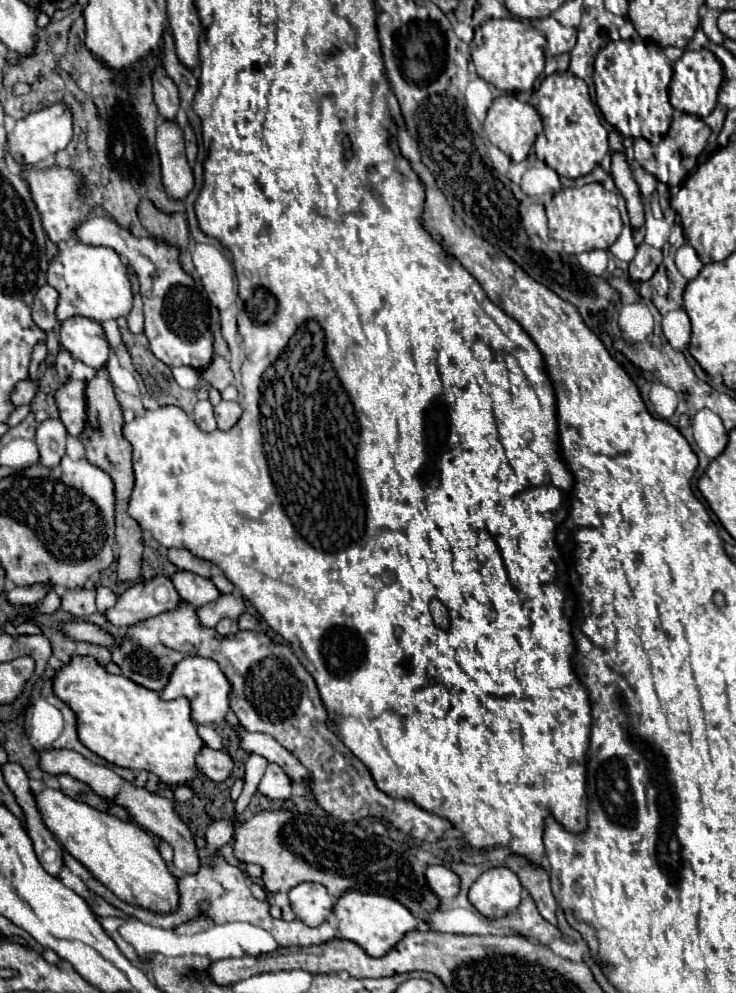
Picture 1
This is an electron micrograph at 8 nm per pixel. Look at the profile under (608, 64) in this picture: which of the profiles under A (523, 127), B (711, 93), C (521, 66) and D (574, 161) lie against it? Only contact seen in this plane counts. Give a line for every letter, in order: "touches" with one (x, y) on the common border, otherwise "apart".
A: apart
B: touches (668, 90)
C: apart
D: touches (598, 110)

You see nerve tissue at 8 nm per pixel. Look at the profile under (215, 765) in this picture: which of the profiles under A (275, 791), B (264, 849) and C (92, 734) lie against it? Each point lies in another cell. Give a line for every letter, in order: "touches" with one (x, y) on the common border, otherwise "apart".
A: apart
B: apart
C: touches (196, 760)

